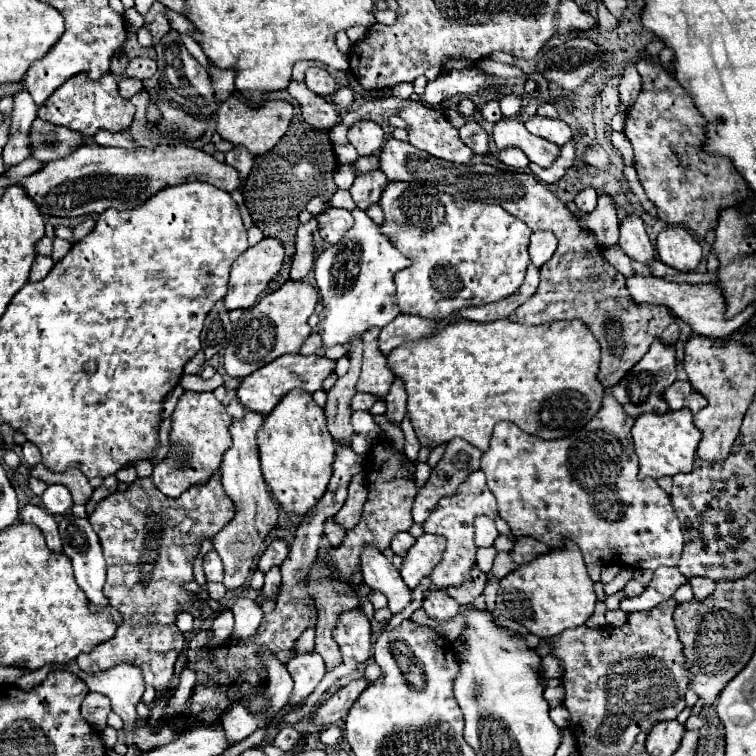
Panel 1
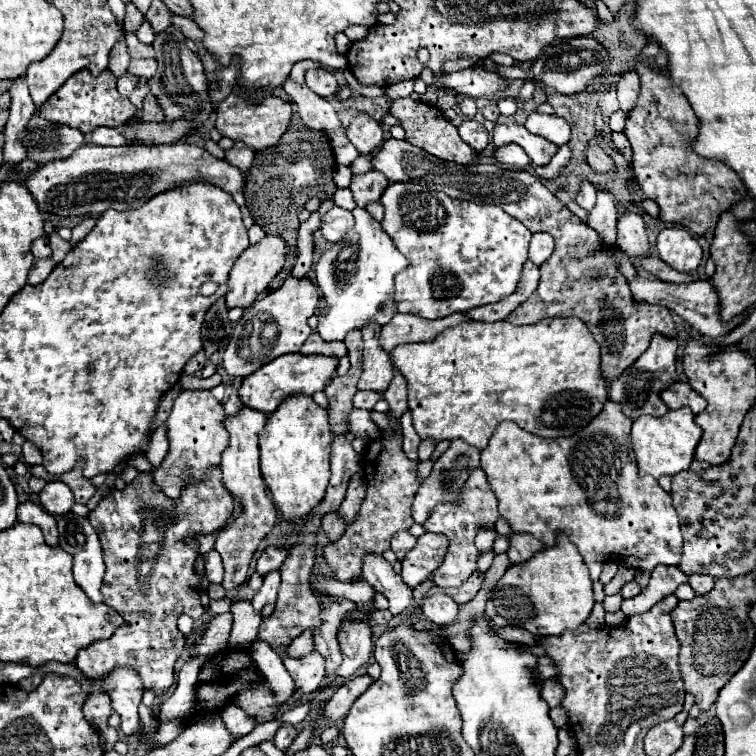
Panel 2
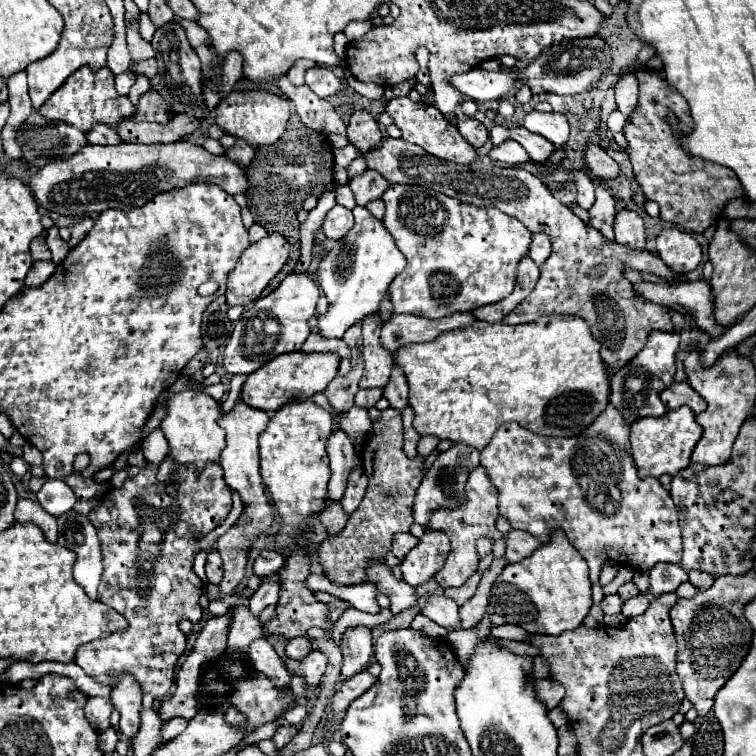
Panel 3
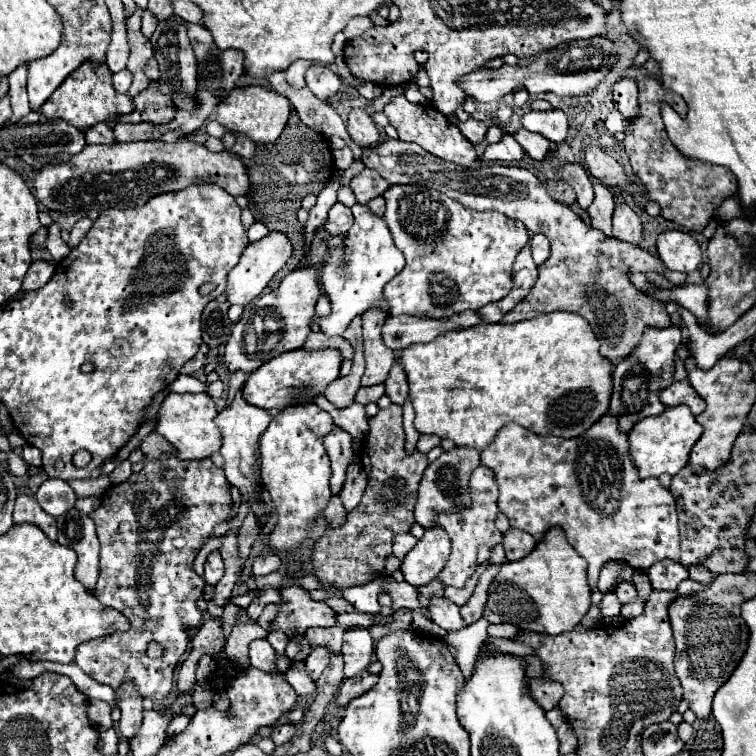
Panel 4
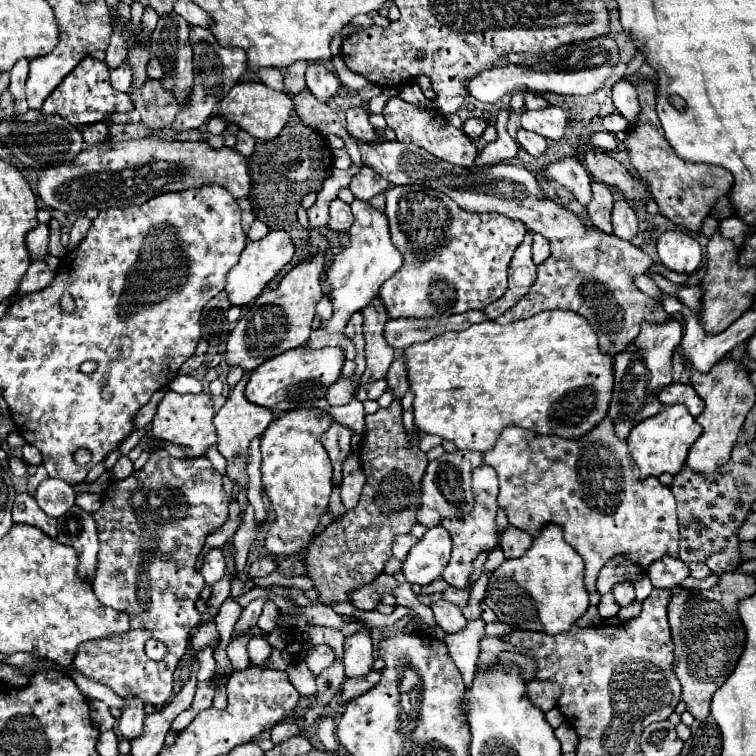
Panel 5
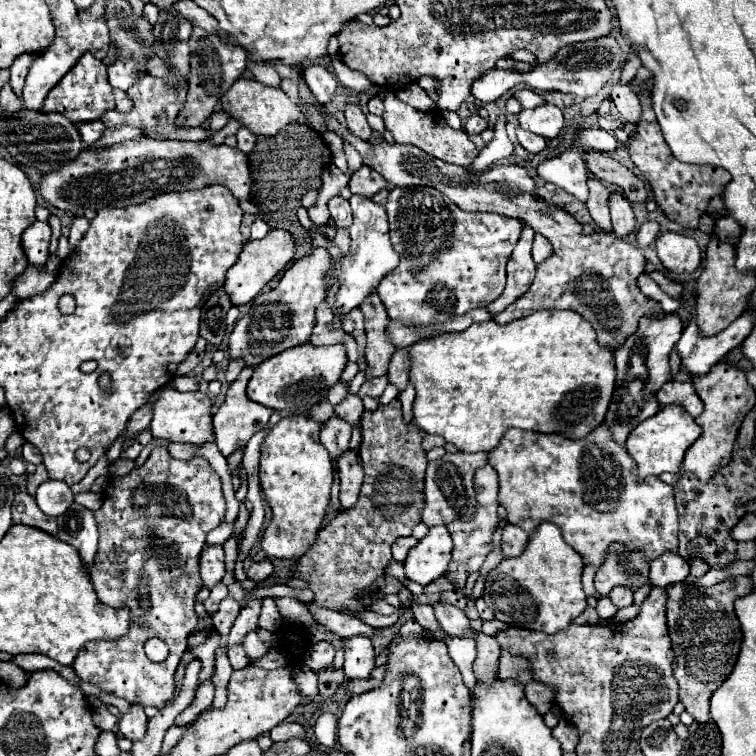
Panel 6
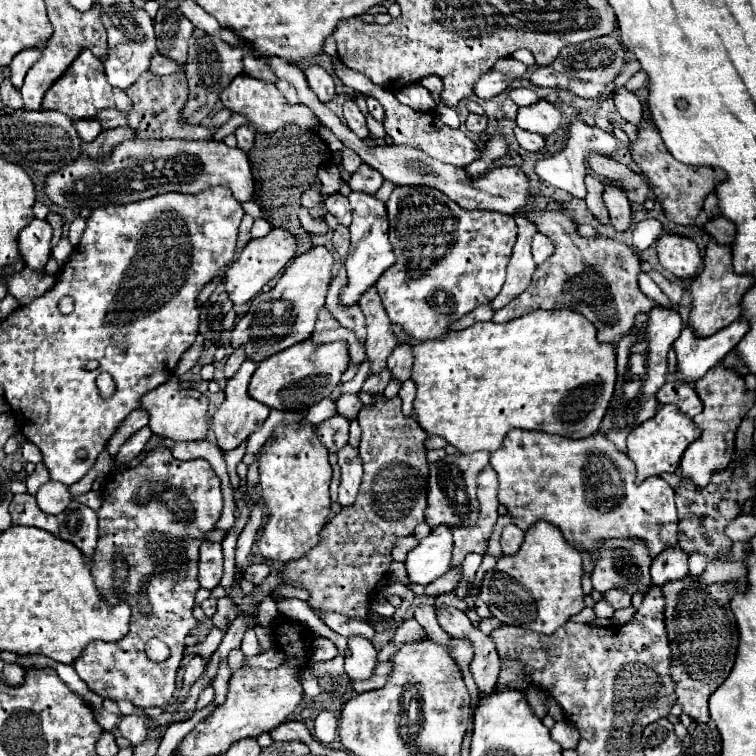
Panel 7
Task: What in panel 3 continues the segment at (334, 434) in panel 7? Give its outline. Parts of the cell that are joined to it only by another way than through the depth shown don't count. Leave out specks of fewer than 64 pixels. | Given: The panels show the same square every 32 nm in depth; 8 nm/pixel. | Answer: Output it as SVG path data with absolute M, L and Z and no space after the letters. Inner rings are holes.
M334 430L328 436L326 448L328 448L328 456L330 456L330 468L332 468L332 478L328 484L328 498L340 500L342 492L346 488L348 472L352 468L356 468L356 464L360 464L358 454L352 446L352 440L342 430Z

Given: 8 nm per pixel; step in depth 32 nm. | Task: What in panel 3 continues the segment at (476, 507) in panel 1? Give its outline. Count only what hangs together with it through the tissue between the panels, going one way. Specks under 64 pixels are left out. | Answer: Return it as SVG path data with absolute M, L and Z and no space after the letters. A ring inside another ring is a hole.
M478 466L476 470L472 470L468 484L466 484L466 492L468 492L468 504L464 504L464 508L458 510L436 510L432 514L430 520L430 530L442 530L450 536L452 542L452 550L442 566L442 570L434 576L434 580L442 586L442 588L450 588L450 586L462 586L476 570L478 570L478 554L476 554L476 540L486 536L492 542L502 540L504 536L496 530L494 522L498 518L498 494L488 470L484 470L482 466Z

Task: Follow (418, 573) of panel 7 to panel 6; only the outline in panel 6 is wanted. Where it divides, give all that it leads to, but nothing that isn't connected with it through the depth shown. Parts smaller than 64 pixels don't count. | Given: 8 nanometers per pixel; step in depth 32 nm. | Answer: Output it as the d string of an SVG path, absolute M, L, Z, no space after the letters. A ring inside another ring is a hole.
M434 526L430 532L408 552L404 572L410 582L422 586L444 576L450 564L452 534L446 526Z

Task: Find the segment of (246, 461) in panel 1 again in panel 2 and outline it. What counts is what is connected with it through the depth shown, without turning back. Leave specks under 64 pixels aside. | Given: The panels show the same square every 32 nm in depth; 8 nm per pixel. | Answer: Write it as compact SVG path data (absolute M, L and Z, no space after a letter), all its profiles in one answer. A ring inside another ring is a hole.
M242 406L238 414L226 416L226 420L224 420L224 428L230 434L230 444L222 452L222 462L220 462L220 468L224 474L222 478L224 478L224 486L228 488L228 492L242 502L240 516L234 520L234 524L230 524L224 532L218 534L216 544L214 544L214 548L218 550L218 554L222 556L222 562L224 562L222 586L226 592L234 590L236 586L240 586L246 580L252 554L256 552L260 540L268 534L268 530L276 522L276 508L272 504L272 500L266 496L266 484L262 480L260 460L258 460L258 434L264 430L266 420L268 420L268 416L264 412L250 410L246 406Z

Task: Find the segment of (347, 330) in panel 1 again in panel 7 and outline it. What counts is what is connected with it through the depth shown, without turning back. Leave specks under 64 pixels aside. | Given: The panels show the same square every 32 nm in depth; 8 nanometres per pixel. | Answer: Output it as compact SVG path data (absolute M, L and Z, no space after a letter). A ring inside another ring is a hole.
M352 192L348 196L350 206L352 206L352 224L350 224L350 254L346 258L346 276L348 276L348 286L340 292L340 302L342 304L354 304L358 302L360 294L366 292L372 284L378 282L380 274L392 266L392 246L388 242L388 214L386 214L386 204L378 200L374 194L366 192Z

